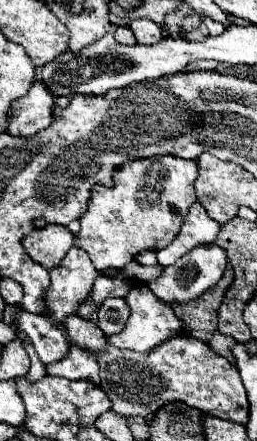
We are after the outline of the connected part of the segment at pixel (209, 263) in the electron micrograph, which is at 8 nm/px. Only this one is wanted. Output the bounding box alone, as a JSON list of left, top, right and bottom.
[147,244,227,304]

